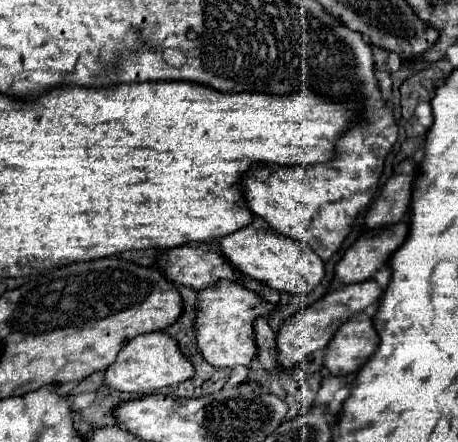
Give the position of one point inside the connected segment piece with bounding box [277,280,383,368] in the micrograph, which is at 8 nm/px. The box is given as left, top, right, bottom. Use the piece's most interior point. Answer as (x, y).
(312, 328)

